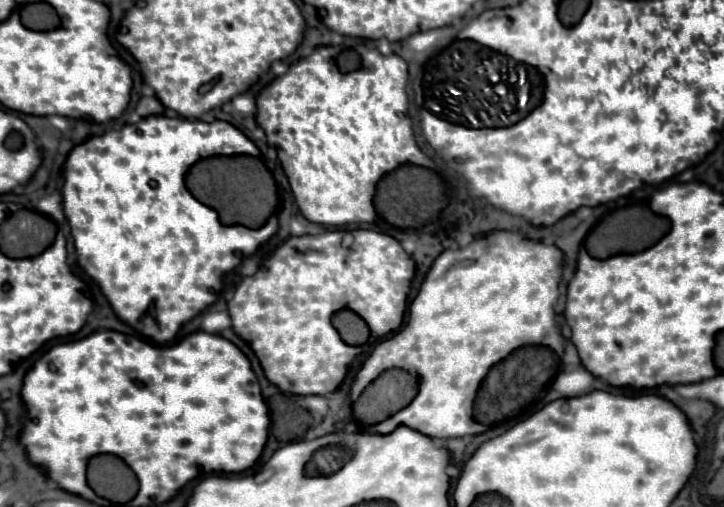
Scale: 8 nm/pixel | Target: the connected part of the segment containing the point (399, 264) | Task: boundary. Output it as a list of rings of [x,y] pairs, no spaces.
[[[329,230],[325,234],[315,234],[315,236],[291,236],[289,240],[285,240],[269,260],[265,260],[265,268],[267,270],[257,270],[253,276],[247,276],[241,280],[241,284],[237,286],[235,290],[235,296],[229,300],[229,314],[231,314],[231,320],[233,320],[233,330],[243,338],[247,340],[251,346],[253,346],[253,352],[257,354],[261,366],[263,366],[263,372],[267,376],[269,382],[273,382],[275,386],[279,386],[283,392],[289,392],[289,394],[299,394],[299,396],[323,396],[323,394],[329,394],[329,392],[335,392],[341,382],[345,380],[347,372],[349,372],[349,366],[351,362],[361,354],[361,348],[357,346],[349,346],[341,340],[339,332],[333,328],[331,324],[331,316],[343,308],[349,308],[353,312],[359,312],[361,318],[365,318],[365,322],[369,324],[369,328],[373,330],[373,336],[387,336],[389,332],[397,330],[403,322],[403,314],[405,314],[405,304],[407,304],[407,294],[409,294],[409,288],[411,288],[411,280],[415,276],[415,260],[403,250],[403,246],[389,234],[381,234],[381,232],[373,232],[373,230],[351,230],[349,234],[353,236],[353,244],[351,246],[343,246],[343,238],[345,238],[347,232],[343,230]]]

